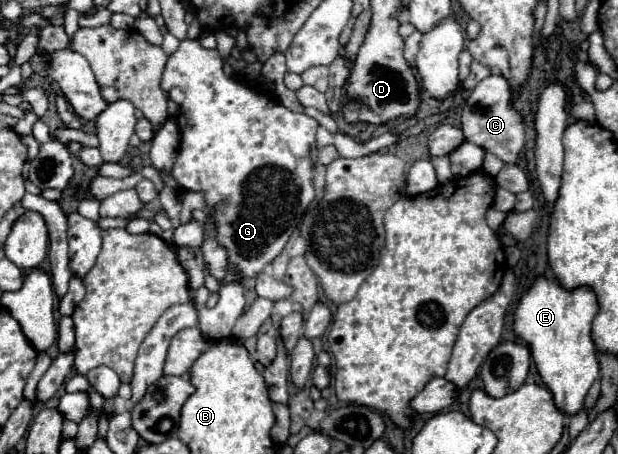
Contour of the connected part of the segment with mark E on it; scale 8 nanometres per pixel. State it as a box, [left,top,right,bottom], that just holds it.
[515,277,599,415]

